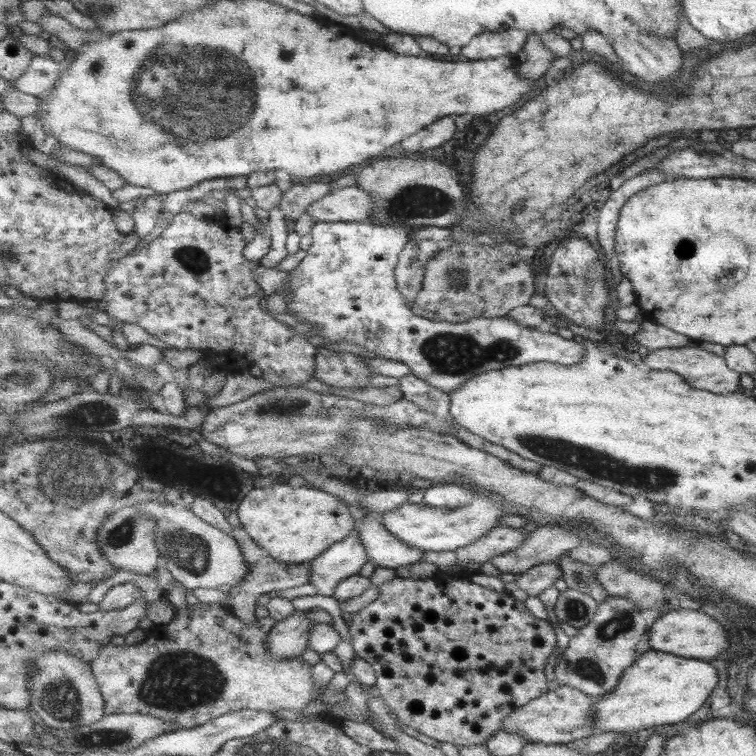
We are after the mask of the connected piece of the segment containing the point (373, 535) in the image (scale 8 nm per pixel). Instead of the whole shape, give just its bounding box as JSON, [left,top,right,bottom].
[359,516,426,569]

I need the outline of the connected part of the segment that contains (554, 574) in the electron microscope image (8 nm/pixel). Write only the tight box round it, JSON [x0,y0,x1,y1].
[516,562,563,596]

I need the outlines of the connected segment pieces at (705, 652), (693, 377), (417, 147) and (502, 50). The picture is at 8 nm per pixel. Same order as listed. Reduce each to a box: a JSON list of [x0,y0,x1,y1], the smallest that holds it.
[[646,608,730,661],[639,346,740,394],[402,116,458,153],[462,29,531,61]]

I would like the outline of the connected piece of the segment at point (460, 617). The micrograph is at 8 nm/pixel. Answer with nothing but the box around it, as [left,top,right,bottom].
[349,573,558,747]

